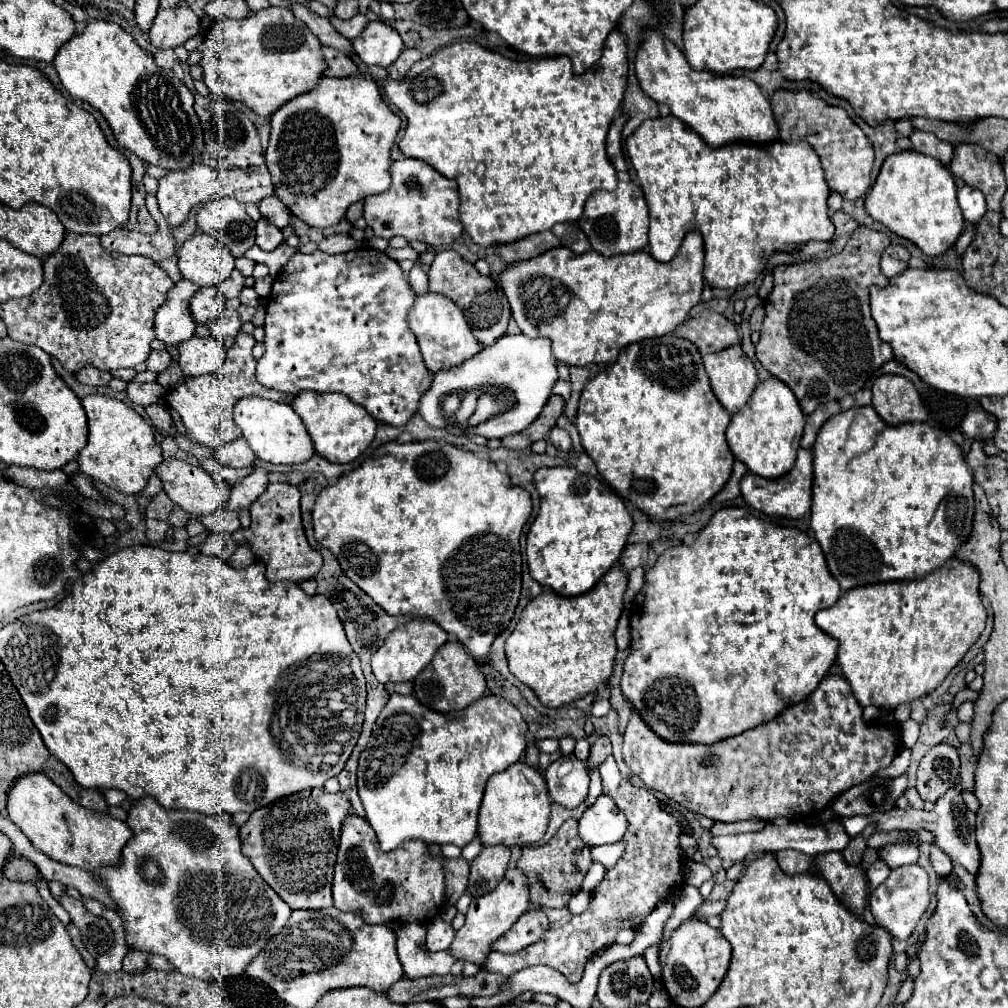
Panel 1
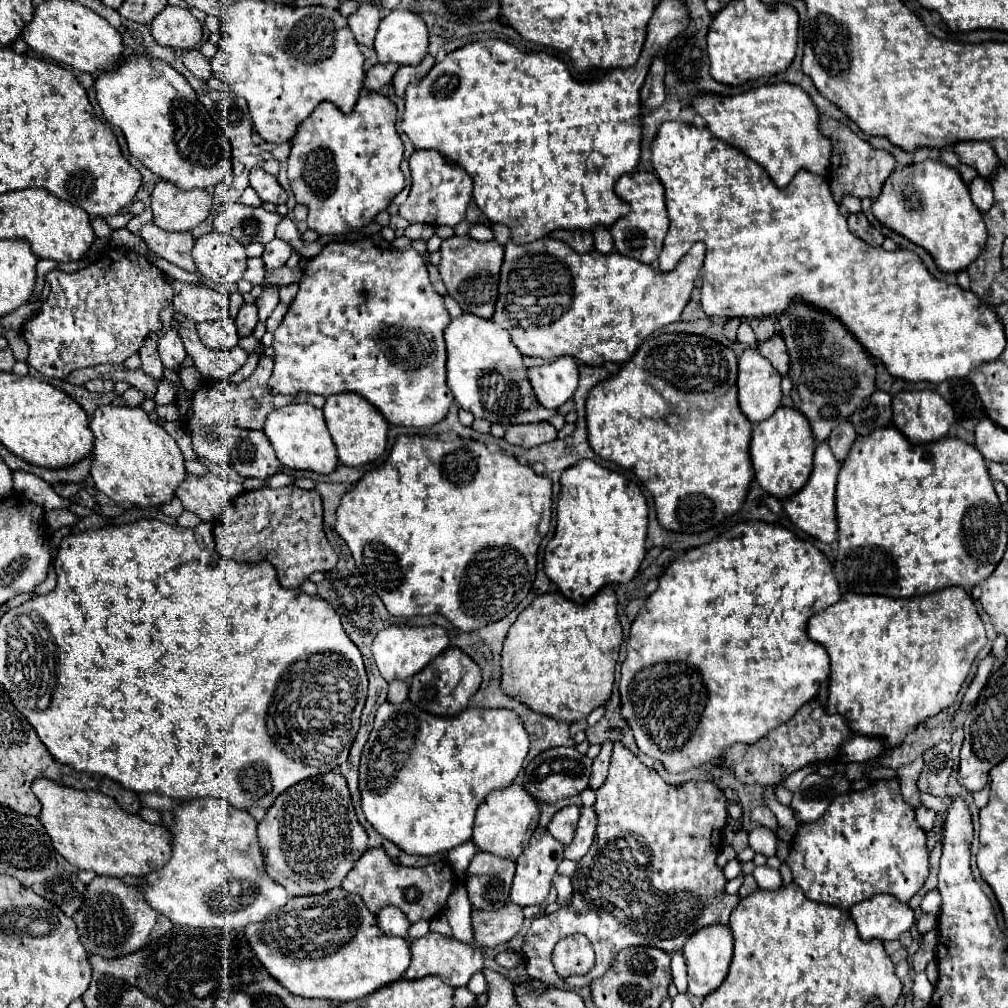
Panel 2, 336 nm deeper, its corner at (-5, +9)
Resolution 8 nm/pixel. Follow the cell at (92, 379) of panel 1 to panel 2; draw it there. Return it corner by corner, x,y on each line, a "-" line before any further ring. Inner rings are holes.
97,378
97,380
85,382
85,388
87,388
89,392
111,392
111,390
113,390
113,382
111,382
111,380
101,380
101,378

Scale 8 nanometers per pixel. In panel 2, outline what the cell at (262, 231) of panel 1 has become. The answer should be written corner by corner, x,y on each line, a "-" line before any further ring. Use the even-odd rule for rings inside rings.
273,238
269,244
265,244
265,252
263,252
263,264
267,272
279,270
281,266
287,264
289,256
293,254
293,246
281,238

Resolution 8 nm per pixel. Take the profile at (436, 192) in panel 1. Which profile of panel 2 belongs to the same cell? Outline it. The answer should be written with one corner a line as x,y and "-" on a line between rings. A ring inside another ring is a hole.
415,150
413,156
409,158
409,166
411,166
413,184
411,184
407,202
401,204
401,208
399,208
399,216
411,224
417,224
417,222
433,224
433,226
459,224
465,218
465,210
471,200
473,182
469,178
469,174
463,168
449,164
435,150

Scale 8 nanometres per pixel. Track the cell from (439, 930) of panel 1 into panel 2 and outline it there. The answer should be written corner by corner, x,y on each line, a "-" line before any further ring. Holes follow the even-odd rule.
429,932
423,938
417,938
411,942
411,964
405,972
407,980
419,980
425,976
441,976
445,982
451,986
467,986
469,978
483,970
483,954
477,946
471,944
461,944
457,940
449,940
441,934

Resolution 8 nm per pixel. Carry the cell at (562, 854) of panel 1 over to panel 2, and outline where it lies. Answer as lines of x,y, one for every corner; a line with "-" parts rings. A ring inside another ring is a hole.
565,806
561,808
549,822
547,830
561,842
569,844
575,834
575,826
579,822
579,806

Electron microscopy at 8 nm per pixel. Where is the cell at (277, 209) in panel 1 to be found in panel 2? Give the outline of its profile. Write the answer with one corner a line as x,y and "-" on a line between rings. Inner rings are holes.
261,168
251,170
249,180
251,180
251,188
259,194
259,198
263,202
271,202
271,204
285,204
287,202
287,192
281,188
277,178
267,174
265,170
261,170

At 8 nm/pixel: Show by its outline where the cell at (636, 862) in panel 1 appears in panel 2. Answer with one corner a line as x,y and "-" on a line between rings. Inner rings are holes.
615,742
609,776
597,790
597,802
593,808
597,812
597,834
587,856
579,860
577,874
571,876
573,898
569,906
559,906
557,912
535,918
523,942
521,954
525,956
527,974
545,984
567,982
557,976
551,952
555,944
569,934
587,934
597,956
595,966
587,974
573,976
573,986
581,988
603,976
619,950
629,946
655,946
665,952
681,950
695,930
711,924
727,924
731,910
739,904
737,894
725,892
727,880
723,868
715,862
721,848
721,830
727,822
727,798
713,782
691,780
679,788
669,786
621,742

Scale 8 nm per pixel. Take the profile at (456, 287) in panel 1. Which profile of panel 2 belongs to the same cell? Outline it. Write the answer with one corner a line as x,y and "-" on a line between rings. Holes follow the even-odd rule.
453,236
441,244
441,262
439,272
449,290
449,296
459,302
463,312
491,318
497,300
499,270
503,264
503,246
497,240
477,242
471,236

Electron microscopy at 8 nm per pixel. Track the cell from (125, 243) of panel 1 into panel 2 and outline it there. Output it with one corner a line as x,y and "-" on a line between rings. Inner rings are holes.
147,222
141,228
141,238
145,240
145,244
155,256
165,258
187,272
197,270
191,258
191,248
195,244
191,232
167,232
167,230
161,230
155,222

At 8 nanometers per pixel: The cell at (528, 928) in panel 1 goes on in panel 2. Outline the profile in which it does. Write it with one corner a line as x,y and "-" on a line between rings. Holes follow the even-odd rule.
507,904
503,910
473,910
473,940
477,946
495,948
509,942
523,924
521,906

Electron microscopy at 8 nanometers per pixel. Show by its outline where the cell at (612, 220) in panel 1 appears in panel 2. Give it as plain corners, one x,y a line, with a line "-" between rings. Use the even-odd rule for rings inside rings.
645,170
629,172
617,180
615,194
631,206
629,214
611,226
611,236
615,240
617,252
621,252
623,256
635,258
639,262
645,262
645,264
653,264
659,258
665,234
669,230
669,216
667,216
663,192
665,188
653,172
645,172

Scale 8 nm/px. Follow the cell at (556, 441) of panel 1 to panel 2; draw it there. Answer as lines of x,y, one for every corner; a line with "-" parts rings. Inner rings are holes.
461,314
445,328
445,342
447,342
447,386
451,388
455,402
471,412
475,418
485,418
491,424
529,424
529,422
543,422
549,420
555,410
543,408
533,394
529,394
529,378
527,368
523,364
523,354
513,344
507,330
497,326
491,320
477,318
475,314

